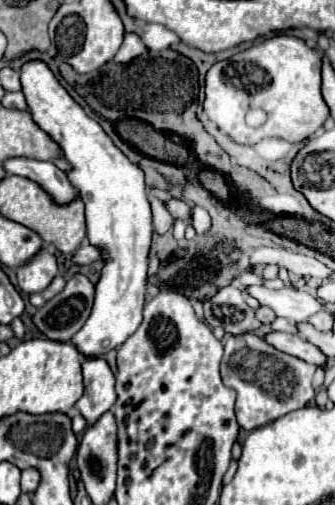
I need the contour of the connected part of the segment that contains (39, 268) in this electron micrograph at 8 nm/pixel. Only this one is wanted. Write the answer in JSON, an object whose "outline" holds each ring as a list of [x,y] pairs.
{"outline":[[[42,247],[28,263],[24,263],[16,269],[18,285],[26,293],[44,291],[56,273],[58,273],[56,257],[46,247]]]}

